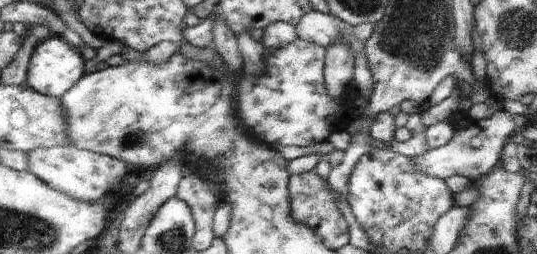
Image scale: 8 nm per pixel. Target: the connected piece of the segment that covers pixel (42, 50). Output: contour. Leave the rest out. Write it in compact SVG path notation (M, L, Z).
M53 34L34 46L27 71L27 84L41 94L60 99L71 86L75 86L85 73L86 60L70 43Z

